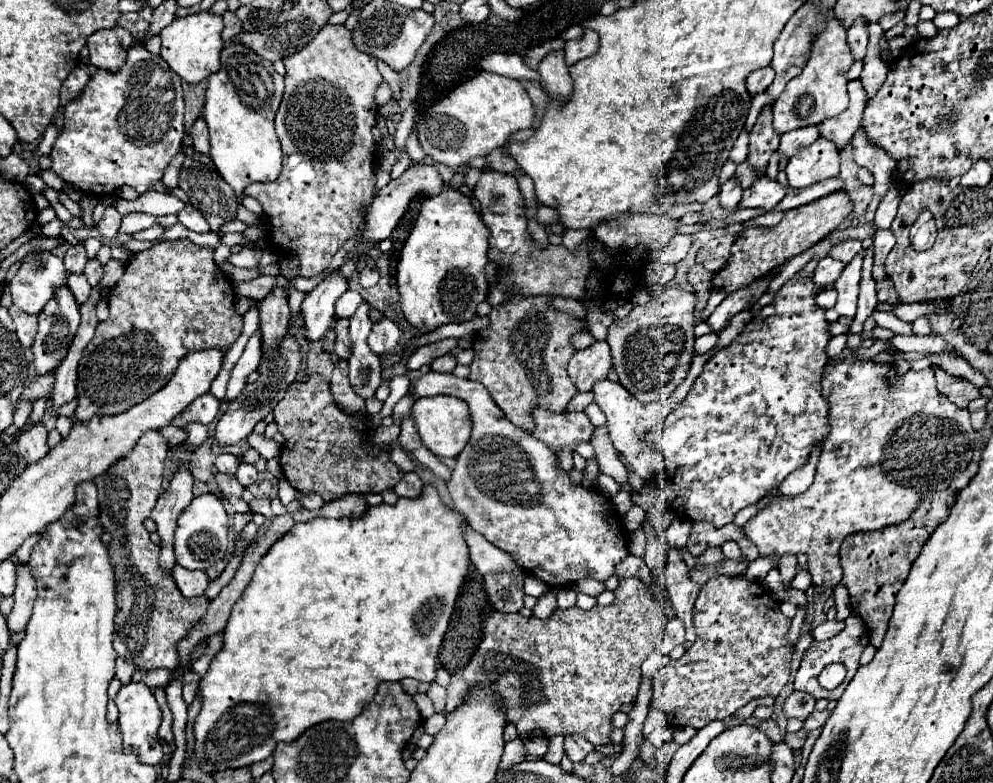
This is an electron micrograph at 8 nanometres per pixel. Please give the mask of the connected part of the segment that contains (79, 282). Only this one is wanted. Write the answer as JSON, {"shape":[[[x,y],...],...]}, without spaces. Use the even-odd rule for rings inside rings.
{"shape":[[[70,273],[68,275],[68,289],[72,291],[72,295],[76,297],[76,303],[80,305],[80,303],[84,303],[86,299],[88,299],[88,295],[90,295],[90,285],[88,285],[88,281],[86,281],[86,275],[74,275],[74,273]]]}

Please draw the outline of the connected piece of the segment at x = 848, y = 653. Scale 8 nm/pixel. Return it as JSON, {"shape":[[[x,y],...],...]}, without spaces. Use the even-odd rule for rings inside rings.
{"shape":[[[850,615],[850,617],[844,621],[842,633],[838,633],[836,637],[832,637],[832,639],[828,639],[828,641],[824,641],[824,643],[812,641],[810,649],[806,649],[806,653],[804,653],[804,657],[802,657],[802,663],[800,663],[798,671],[796,671],[794,689],[796,689],[796,691],[806,691],[806,693],[814,695],[816,699],[826,699],[826,701],[836,701],[836,699],[840,699],[842,691],[846,689],[846,685],[852,680],[856,669],[858,669],[858,661],[860,661],[860,655],[862,655],[862,651],[864,651],[864,645],[862,645],[860,639],[862,639],[864,633],[866,633],[866,629],[864,629],[862,619],[860,619],[858,615]],[[830,663],[842,663],[842,665],[846,667],[847,673],[842,685],[838,685],[838,687],[832,689],[832,691],[826,691],[826,689],[822,689],[822,687],[818,685],[816,675],[824,669],[824,665],[830,665]]]}

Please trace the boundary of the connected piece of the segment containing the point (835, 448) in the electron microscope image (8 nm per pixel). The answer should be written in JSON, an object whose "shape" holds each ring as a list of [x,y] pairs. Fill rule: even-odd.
{"shape":[[[848,349],[842,351],[836,359],[840,359],[840,357],[844,357],[844,361],[838,361],[838,365],[832,371],[824,373],[824,379],[822,379],[822,395],[828,401],[828,425],[830,425],[830,431],[828,431],[828,439],[824,439],[824,443],[822,443],[822,455],[820,455],[820,461],[818,461],[818,467],[816,467],[816,479],[814,479],[814,483],[802,495],[796,495],[796,497],[780,497],[780,499],[772,501],[768,507],[764,507],[762,511],[758,511],[758,515],[754,519],[750,519],[744,525],[744,537],[750,539],[758,547],[760,557],[768,557],[774,563],[774,567],[776,567],[778,561],[784,555],[804,553],[808,557],[808,571],[812,575],[814,585],[830,585],[830,587],[834,587],[842,579],[842,567],[838,563],[838,549],[840,549],[842,541],[846,539],[846,535],[856,533],[856,531],[884,529],[884,527],[902,523],[904,519],[908,519],[908,515],[912,515],[912,511],[918,507],[918,503],[922,499],[926,499],[932,493],[938,493],[938,491],[948,489],[950,481],[958,473],[962,473],[966,469],[966,465],[972,459],[972,451],[974,451],[974,429],[970,425],[970,413],[968,413],[968,409],[962,409],[962,407],[954,405],[952,401],[948,401],[948,397],[944,397],[944,395],[938,393],[936,381],[934,381],[934,371],[932,369],[924,369],[924,371],[916,371],[916,373],[914,371],[908,371],[906,375],[898,377],[892,369],[888,369],[888,365],[872,363],[872,361],[858,361],[858,359],[852,361],[852,359],[848,359],[850,357],[850,351]]]}

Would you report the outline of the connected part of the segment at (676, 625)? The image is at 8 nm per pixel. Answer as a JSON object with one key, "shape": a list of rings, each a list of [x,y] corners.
{"shape":[[[670,619],[668,621],[668,629],[666,629],[666,633],[662,635],[662,639],[660,639],[660,643],[658,643],[658,651],[662,653],[662,655],[670,655],[670,651],[676,647],[676,645],[680,645],[684,641],[684,623],[680,621],[680,619]]]}

